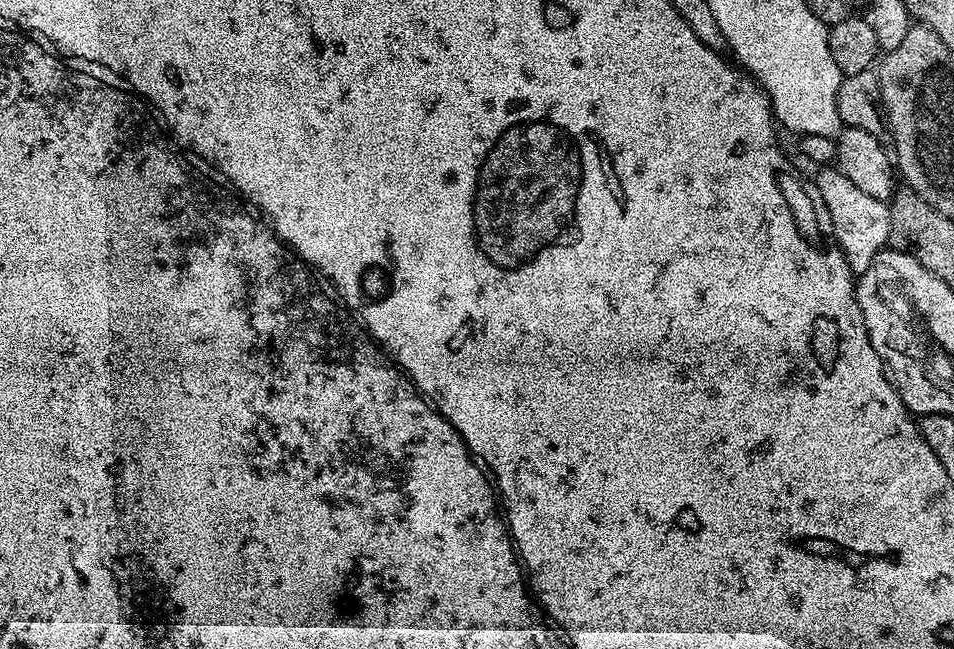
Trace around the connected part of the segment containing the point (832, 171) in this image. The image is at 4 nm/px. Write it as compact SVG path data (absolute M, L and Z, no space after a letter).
M824 166L819 169L820 172L816 176L816 188L820 191L819 203L822 205L824 203L824 208L828 211L828 220L832 223L832 232L836 235L835 243L838 245L841 252L848 259L848 265L853 274L859 274L865 272L865 270L870 266L872 259L878 255L878 253L885 251L886 245L888 244L888 235L890 234L890 207L885 201L879 200L878 198L870 198L870 194L865 194L863 190L858 190L858 186L854 186L854 182L850 182L850 178L846 178L840 172L840 169L835 166Z

